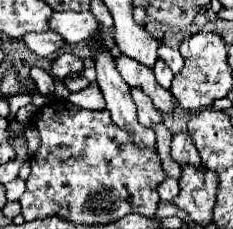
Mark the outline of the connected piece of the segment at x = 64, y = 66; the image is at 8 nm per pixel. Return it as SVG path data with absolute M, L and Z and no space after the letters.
M63 53L63 55L59 55L59 57L53 61L53 65L51 65L53 75L59 77L59 79L67 77L69 73L81 73L83 69L85 69L85 67L83 67L83 61L81 61L79 57L71 55L71 53Z

